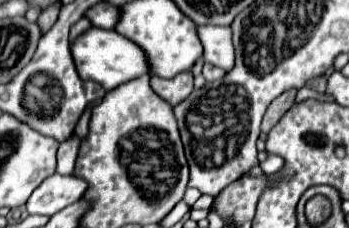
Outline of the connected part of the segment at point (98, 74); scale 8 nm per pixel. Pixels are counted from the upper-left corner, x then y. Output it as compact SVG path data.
M89 27L89 31L83 31L83 35L79 35L71 43L71 55L73 55L79 77L97 81L105 91L111 91L111 89L119 87L121 83L135 79L137 75L149 73L147 59L141 53L141 47L137 47L135 43L131 43L127 37L119 35L113 29L109 31L109 29Z

